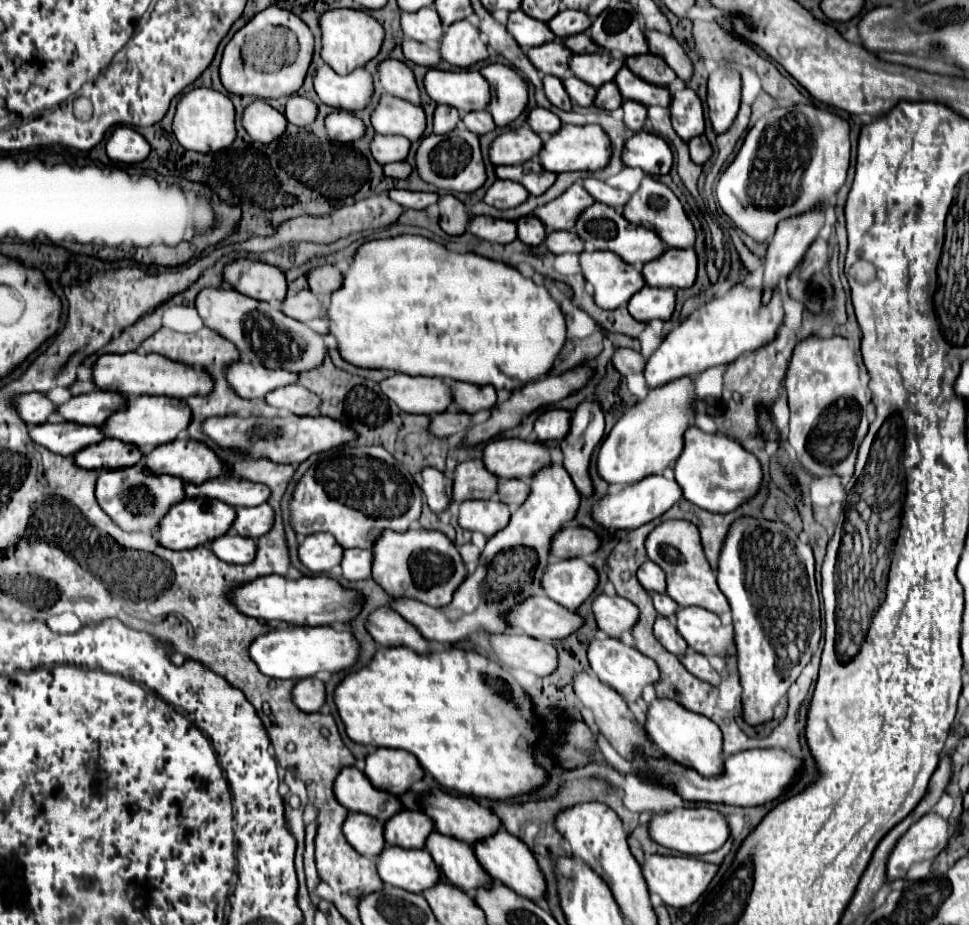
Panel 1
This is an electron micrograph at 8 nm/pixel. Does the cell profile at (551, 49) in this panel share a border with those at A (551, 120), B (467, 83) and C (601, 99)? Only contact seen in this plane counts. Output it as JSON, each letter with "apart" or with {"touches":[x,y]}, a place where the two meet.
{"A":"apart","B":"apart","C":"apart"}

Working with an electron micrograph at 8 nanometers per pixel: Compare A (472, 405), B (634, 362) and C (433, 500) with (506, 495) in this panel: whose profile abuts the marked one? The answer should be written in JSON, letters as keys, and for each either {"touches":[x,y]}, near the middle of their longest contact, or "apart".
{"A":"apart","B":"apart","C":"apart"}

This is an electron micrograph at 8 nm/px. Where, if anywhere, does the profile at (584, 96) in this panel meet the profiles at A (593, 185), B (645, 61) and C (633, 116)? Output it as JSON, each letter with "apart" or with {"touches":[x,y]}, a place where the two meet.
{"A":"apart","B":"apart","C":"apart"}

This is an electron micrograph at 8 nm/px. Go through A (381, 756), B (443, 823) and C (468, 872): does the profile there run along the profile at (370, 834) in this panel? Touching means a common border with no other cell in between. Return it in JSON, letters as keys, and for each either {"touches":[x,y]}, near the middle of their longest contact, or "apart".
{"A":"apart","B":"apart","C":"apart"}

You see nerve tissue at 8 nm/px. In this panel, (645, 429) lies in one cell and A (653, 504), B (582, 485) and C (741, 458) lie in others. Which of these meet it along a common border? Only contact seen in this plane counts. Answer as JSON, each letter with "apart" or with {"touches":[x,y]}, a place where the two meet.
{"A":{"touches":[640,480]},"B":{"touches":[600,442]},"C":{"touches":[683,444]}}

